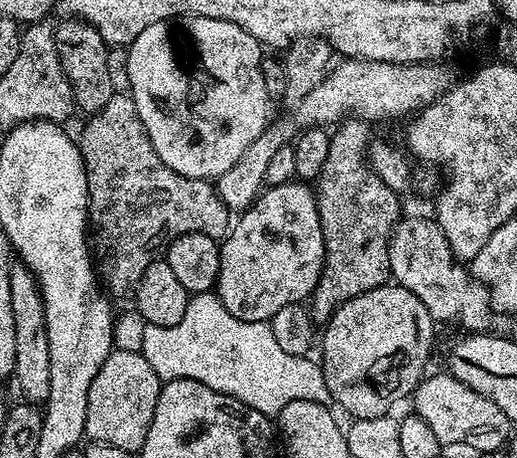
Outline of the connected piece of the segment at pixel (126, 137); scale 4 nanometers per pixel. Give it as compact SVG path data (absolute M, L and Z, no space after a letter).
M117 91L102 106L102 110L87 117L84 129L78 135L80 153L86 166L88 183L88 222L90 225L90 248L94 253L94 267L103 287L113 297L135 293L142 274L153 260L156 252L172 243L175 237L191 232L201 232L213 238L223 238L230 231L230 213L222 198L216 193L212 180L199 180L178 174L158 158L158 150L150 142L138 118L138 106L127 91Z

